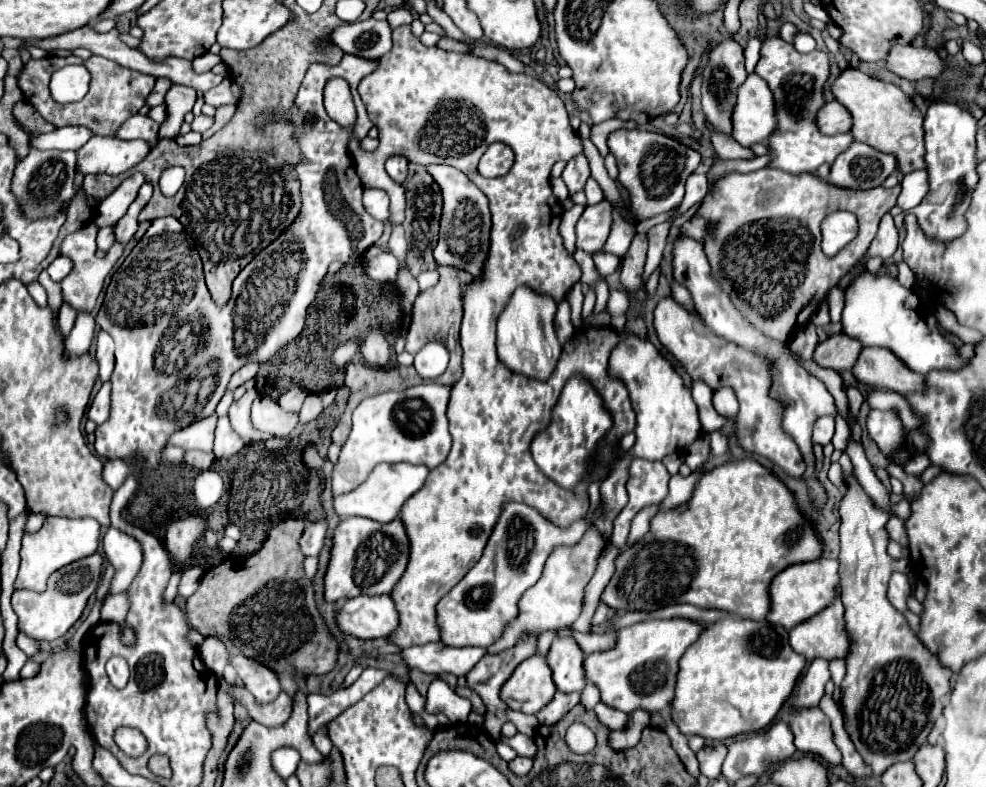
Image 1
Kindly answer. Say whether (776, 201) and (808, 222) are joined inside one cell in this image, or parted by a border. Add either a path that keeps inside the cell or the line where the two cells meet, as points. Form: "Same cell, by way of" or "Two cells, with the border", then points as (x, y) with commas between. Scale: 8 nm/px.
Same cell, by way of (795, 204)

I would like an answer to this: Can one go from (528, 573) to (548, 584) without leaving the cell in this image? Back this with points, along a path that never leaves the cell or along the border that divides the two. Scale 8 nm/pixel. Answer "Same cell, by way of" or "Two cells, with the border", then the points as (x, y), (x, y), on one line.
Two cells, with the border (519, 613), (519, 601), (528, 591), (528, 588), (531, 588), (538, 582), (548, 556), (559, 545)

